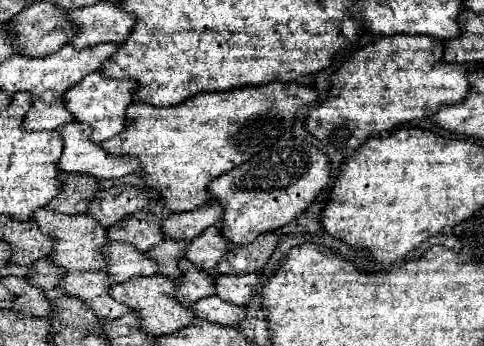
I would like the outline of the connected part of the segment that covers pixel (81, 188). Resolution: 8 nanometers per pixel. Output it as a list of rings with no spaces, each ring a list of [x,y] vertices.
[[[63,172],[61,182],[65,184],[65,190],[51,200],[49,208],[63,214],[85,214],[99,192],[99,180],[93,176],[73,176]]]

